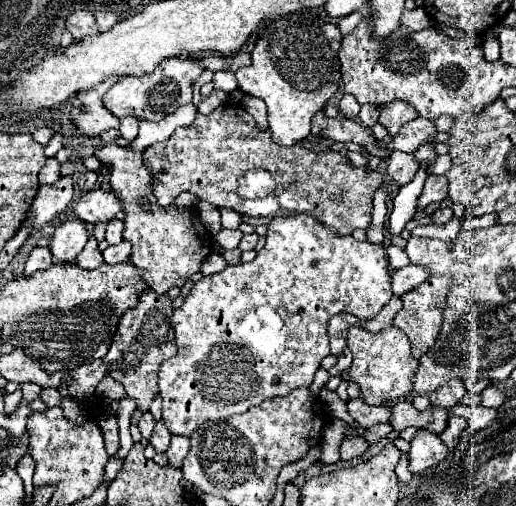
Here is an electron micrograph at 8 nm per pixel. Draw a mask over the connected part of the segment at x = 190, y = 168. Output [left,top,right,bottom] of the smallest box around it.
[142,102,384,234]

